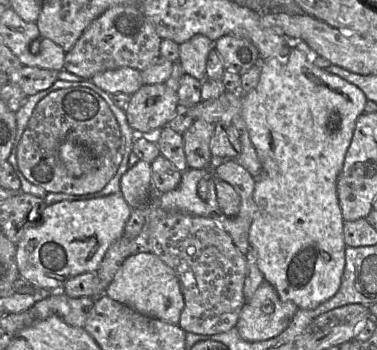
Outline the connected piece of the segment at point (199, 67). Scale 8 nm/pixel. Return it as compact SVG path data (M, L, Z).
M197 34L179 45L179 58L184 73L200 82L206 77L206 62L215 42L204 35Z

